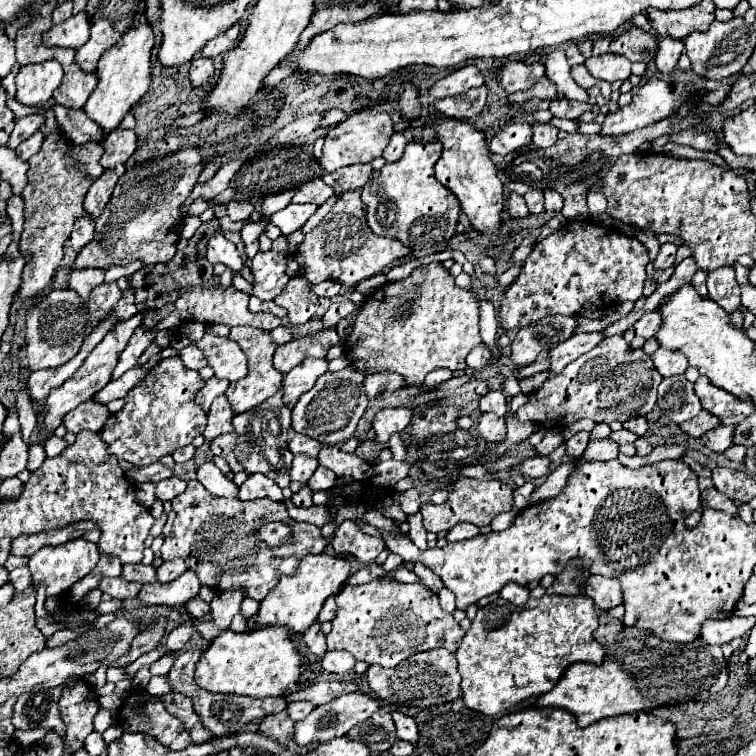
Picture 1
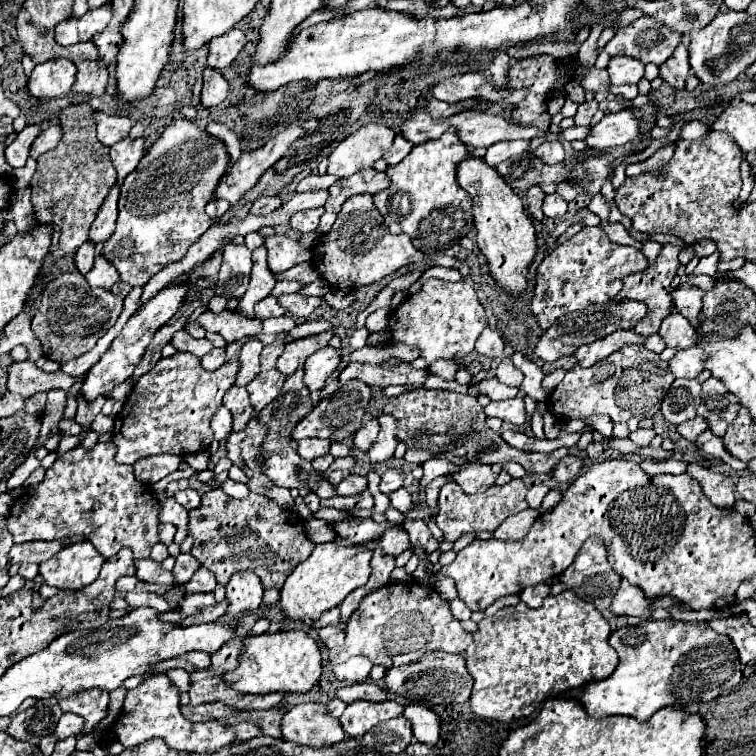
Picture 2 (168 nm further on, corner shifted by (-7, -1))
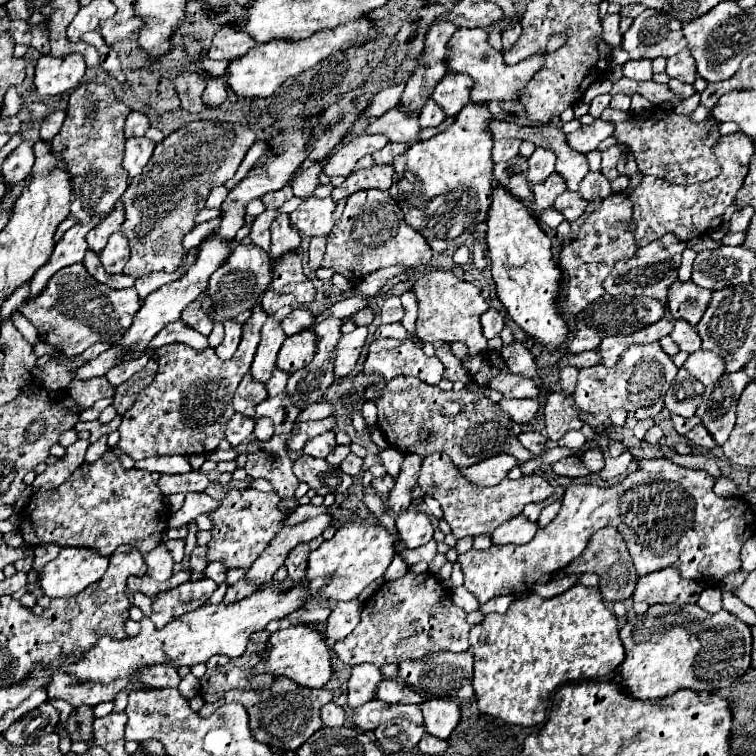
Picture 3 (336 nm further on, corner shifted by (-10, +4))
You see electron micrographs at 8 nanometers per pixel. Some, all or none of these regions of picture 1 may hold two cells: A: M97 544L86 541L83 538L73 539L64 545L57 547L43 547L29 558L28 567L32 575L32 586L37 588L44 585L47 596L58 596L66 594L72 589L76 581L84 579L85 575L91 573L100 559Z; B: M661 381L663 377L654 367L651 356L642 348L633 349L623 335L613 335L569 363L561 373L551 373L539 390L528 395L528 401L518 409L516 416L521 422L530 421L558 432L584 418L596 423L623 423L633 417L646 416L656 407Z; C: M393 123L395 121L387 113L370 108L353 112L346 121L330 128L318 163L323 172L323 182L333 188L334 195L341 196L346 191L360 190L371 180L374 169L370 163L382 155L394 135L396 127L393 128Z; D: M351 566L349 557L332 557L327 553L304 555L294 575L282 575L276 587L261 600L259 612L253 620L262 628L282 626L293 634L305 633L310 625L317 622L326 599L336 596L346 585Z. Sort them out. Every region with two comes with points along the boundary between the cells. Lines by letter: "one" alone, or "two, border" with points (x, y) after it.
A: one
B: one
C: two, border (369, 164), (353, 163), (331, 172), (323, 173)
D: one

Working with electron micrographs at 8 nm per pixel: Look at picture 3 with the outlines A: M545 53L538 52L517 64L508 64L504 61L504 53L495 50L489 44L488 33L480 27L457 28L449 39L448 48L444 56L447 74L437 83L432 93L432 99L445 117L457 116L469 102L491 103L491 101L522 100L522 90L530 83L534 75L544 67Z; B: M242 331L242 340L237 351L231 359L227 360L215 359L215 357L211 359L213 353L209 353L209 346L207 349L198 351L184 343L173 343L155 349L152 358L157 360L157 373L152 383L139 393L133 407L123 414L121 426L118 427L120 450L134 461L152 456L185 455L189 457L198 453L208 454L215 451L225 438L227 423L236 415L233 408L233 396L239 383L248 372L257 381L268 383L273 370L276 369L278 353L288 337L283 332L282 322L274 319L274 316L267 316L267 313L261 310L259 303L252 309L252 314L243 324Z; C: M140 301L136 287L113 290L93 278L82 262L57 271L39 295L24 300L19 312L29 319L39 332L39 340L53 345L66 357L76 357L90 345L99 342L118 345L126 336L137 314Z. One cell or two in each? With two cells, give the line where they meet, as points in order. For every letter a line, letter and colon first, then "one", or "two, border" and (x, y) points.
A: two, border (447, 73), (466, 73), (472, 79), (471, 100)
B: two, border (268, 316), (261, 327), (260, 340), (256, 346), (256, 351), (249, 368), (250, 371)
C: one

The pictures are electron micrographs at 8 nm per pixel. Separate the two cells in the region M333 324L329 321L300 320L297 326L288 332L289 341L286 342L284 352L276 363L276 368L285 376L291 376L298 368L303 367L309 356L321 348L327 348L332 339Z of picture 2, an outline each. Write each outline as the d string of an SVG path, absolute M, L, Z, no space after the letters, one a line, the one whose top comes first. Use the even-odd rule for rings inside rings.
M324 319L317 320L317 322L300 320L297 323L297 326L287 334L289 341L294 341L300 338L307 338L311 335L321 334L321 332L331 329L331 327L333 327L333 324L329 321L325 321Z
M331 329L321 332L321 334L311 335L307 338L300 338L294 341L287 341L284 352L280 355L276 363L276 368L285 376L291 376L298 368L303 367L309 356L321 348L327 348L334 336Z

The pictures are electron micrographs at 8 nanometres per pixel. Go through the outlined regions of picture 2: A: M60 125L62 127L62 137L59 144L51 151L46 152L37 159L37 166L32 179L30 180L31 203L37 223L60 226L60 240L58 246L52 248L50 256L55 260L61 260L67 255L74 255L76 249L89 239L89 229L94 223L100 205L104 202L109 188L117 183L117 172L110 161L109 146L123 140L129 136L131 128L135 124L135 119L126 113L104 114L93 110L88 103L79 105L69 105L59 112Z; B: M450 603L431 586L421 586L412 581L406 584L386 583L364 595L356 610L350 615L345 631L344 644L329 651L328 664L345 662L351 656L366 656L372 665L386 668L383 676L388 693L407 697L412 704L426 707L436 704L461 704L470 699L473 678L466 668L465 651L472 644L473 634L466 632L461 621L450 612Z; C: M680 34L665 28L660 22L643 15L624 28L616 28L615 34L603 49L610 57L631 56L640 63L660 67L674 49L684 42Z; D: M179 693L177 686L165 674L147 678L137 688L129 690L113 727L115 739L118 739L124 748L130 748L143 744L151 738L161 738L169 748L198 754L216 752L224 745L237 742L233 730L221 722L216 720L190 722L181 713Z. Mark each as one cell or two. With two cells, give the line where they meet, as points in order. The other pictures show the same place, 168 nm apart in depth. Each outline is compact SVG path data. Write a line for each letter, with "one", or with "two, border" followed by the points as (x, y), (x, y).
A: two, border (94, 112), (92, 118), (95, 123), (96, 138), (108, 147)
B: two, border (464, 653), (441, 650), (427, 651), (412, 663), (386, 669)
C: one
D: one

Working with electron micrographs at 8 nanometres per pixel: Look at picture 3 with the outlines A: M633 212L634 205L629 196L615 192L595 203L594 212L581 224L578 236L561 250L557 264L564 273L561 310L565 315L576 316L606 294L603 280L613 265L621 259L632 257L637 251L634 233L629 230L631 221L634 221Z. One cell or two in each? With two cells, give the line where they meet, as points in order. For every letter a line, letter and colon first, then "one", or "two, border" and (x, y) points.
A: one

